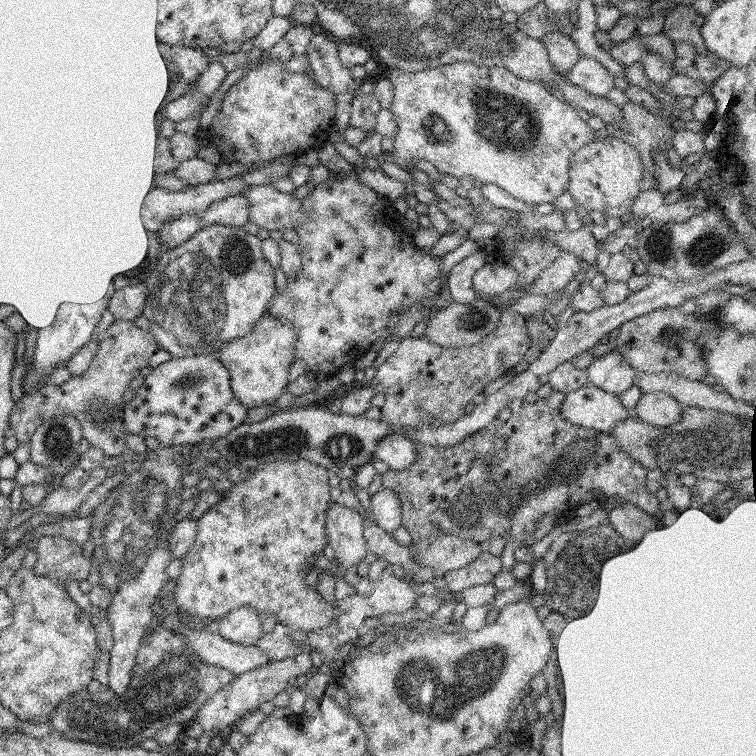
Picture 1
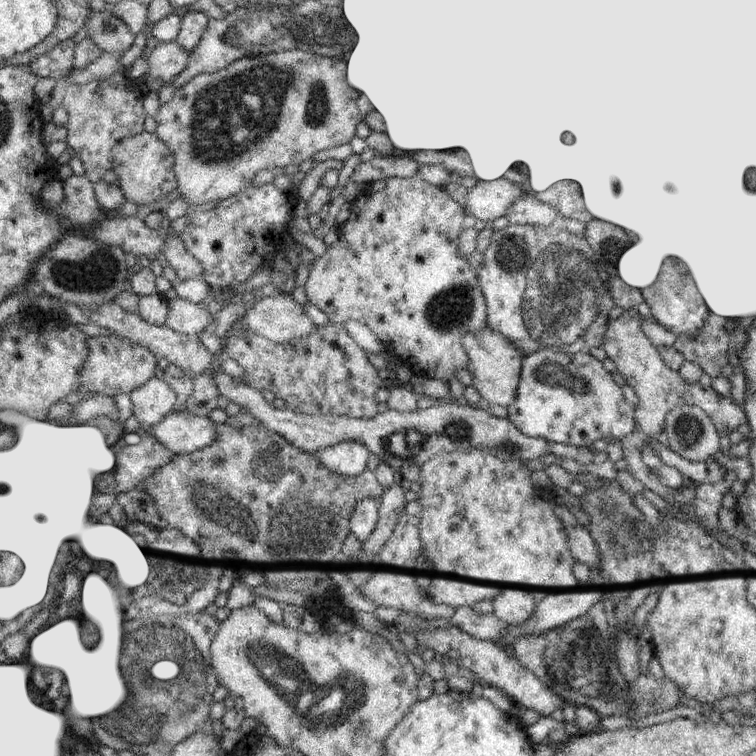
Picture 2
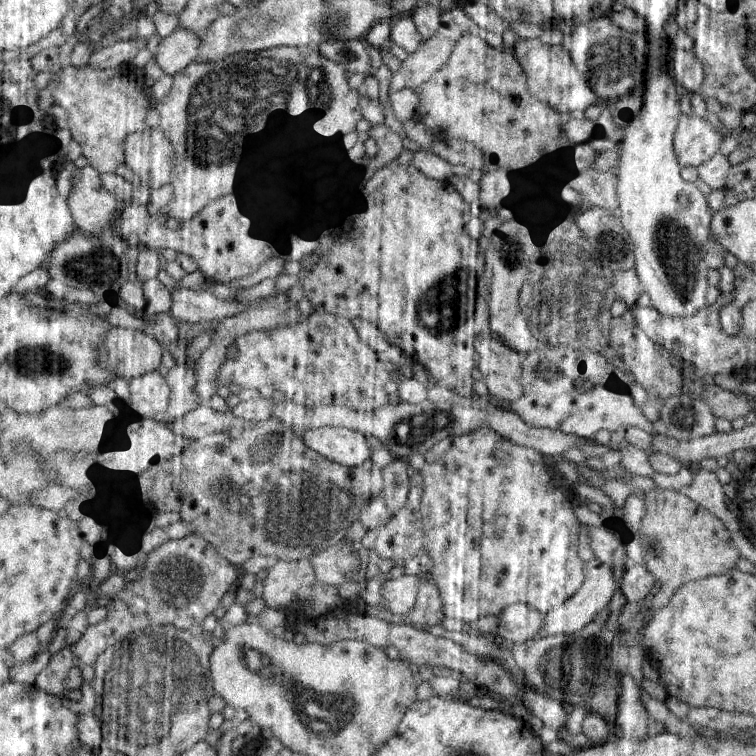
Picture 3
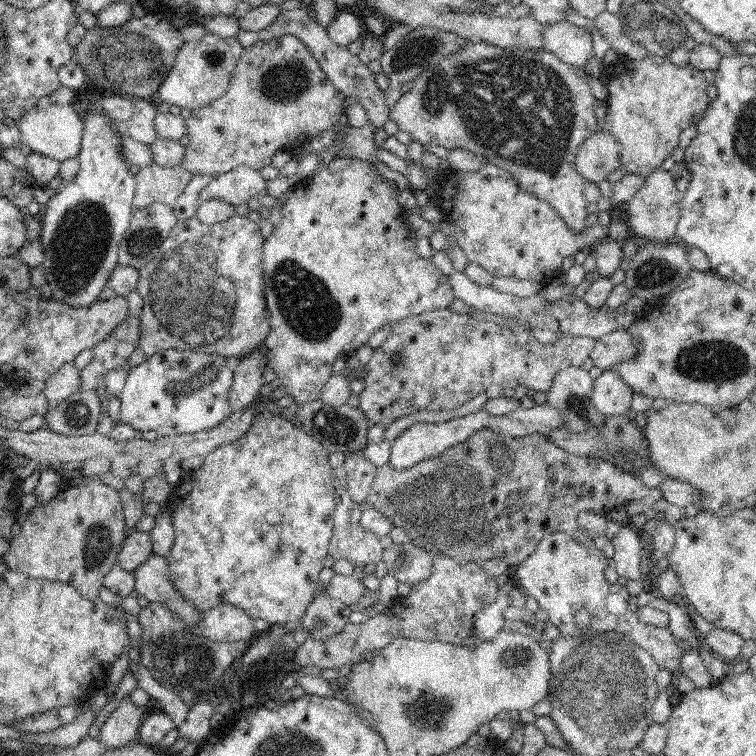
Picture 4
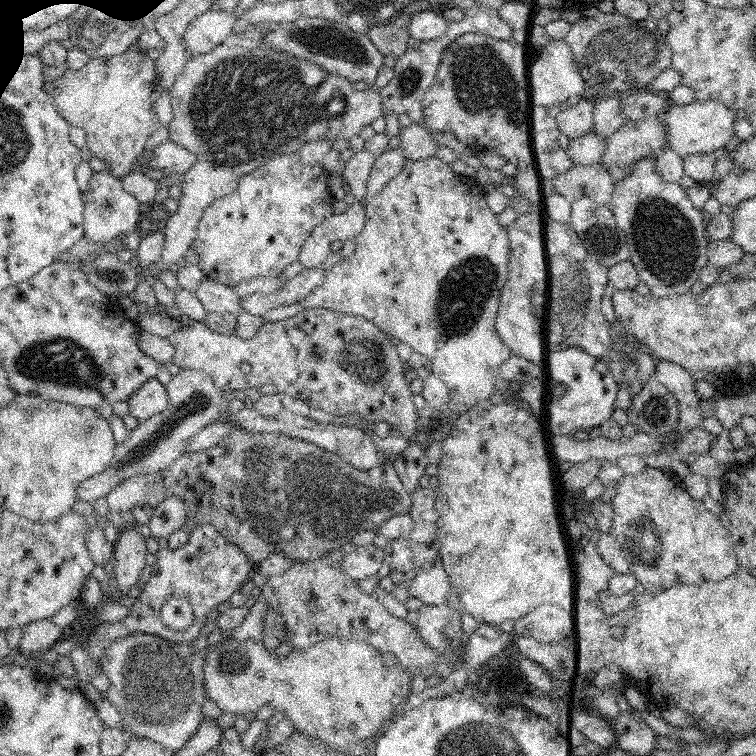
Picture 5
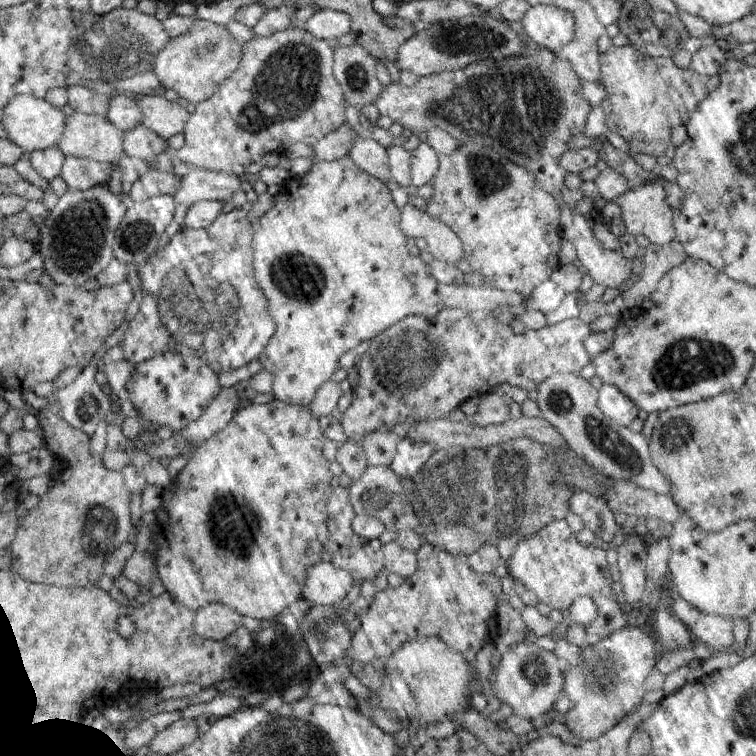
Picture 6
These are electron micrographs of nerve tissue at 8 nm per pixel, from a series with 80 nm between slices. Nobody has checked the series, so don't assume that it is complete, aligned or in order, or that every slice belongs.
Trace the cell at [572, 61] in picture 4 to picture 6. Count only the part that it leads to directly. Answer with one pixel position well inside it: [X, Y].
[552, 29]

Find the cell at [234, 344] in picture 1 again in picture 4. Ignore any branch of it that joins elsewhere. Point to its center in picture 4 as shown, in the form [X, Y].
[249, 377]

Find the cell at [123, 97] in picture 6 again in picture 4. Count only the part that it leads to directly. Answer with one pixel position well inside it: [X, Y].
[142, 127]

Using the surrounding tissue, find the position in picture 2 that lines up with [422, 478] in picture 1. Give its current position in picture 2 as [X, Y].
[326, 482]

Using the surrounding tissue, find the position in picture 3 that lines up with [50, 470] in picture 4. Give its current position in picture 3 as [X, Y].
[705, 470]

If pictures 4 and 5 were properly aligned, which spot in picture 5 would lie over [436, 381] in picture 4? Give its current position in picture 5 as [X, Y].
[330, 381]

